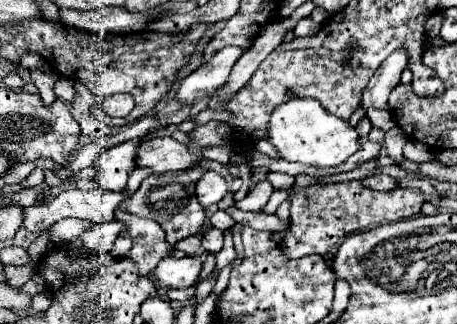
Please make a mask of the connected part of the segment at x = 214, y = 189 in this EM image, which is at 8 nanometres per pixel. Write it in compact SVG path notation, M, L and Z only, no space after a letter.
M206 171L200 181L196 183L196 197L198 201L208 207L208 205L214 205L218 203L224 195L228 193L228 187L226 187L226 181L220 173L216 171Z

